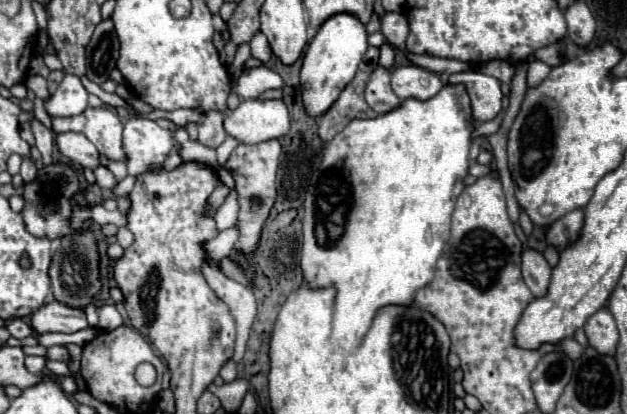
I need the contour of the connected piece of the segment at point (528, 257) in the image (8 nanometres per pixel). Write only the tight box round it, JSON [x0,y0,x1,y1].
[523,249,551,297]

